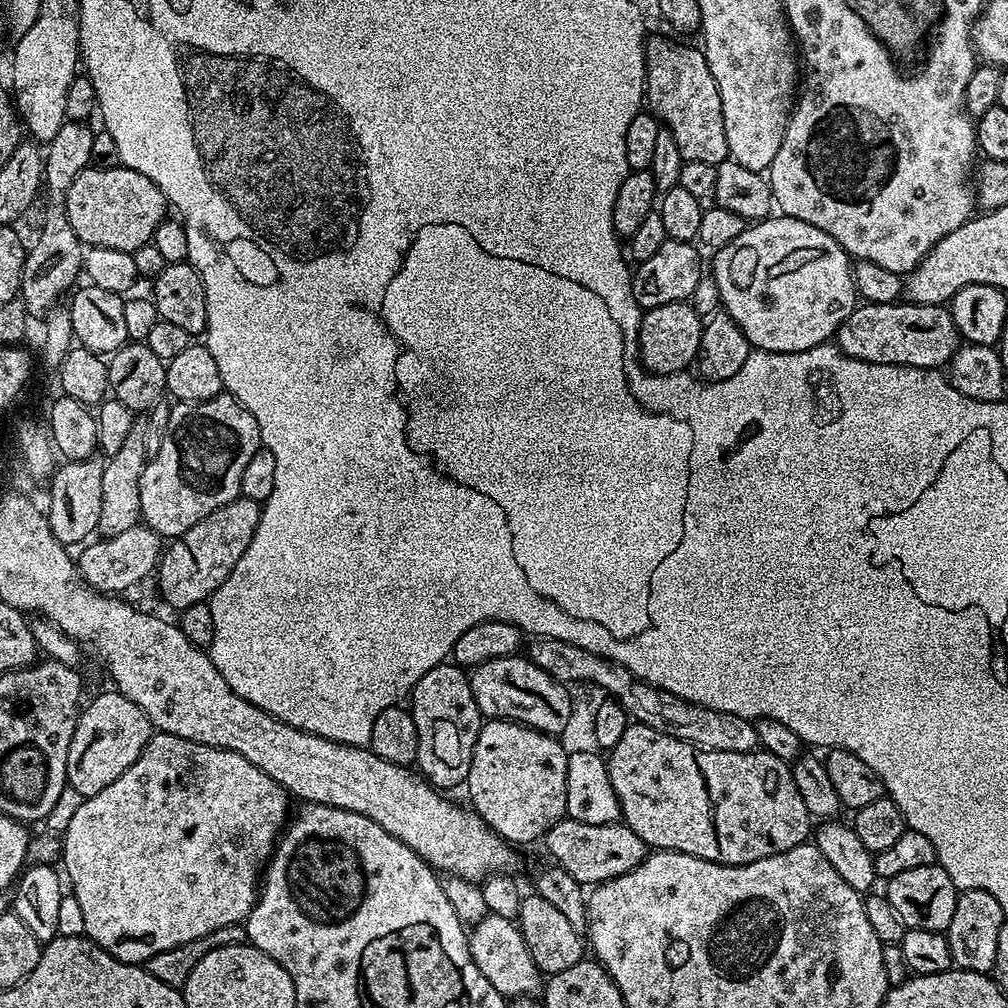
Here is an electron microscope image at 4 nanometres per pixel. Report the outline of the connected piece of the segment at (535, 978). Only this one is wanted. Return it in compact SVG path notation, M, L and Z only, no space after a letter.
M491 914L482 917L477 924L471 925L468 949L474 966L482 970L486 982L490 982L490 986L494 986L494 990L498 990L501 996L505 998L535 997L541 991L542 973L534 962L534 958L530 958L530 950L522 938L516 920L507 920Z

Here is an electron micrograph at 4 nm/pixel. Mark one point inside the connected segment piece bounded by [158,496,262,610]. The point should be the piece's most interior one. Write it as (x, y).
(191, 569)

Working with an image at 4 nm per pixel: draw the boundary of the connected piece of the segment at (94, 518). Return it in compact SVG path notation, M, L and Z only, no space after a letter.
M96 459L69 460L61 463L51 481L52 493L48 496L48 508L46 507L48 525L58 538L58 542L62 542L65 546L83 545L98 529L98 518L102 514L104 460Z

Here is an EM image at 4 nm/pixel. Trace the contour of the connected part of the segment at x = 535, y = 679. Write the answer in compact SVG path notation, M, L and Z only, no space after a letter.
M527 655L503 656L482 662L471 669L470 679L474 702L478 702L481 717L494 720L515 720L539 732L561 734L572 720L572 696L546 670L538 670Z

